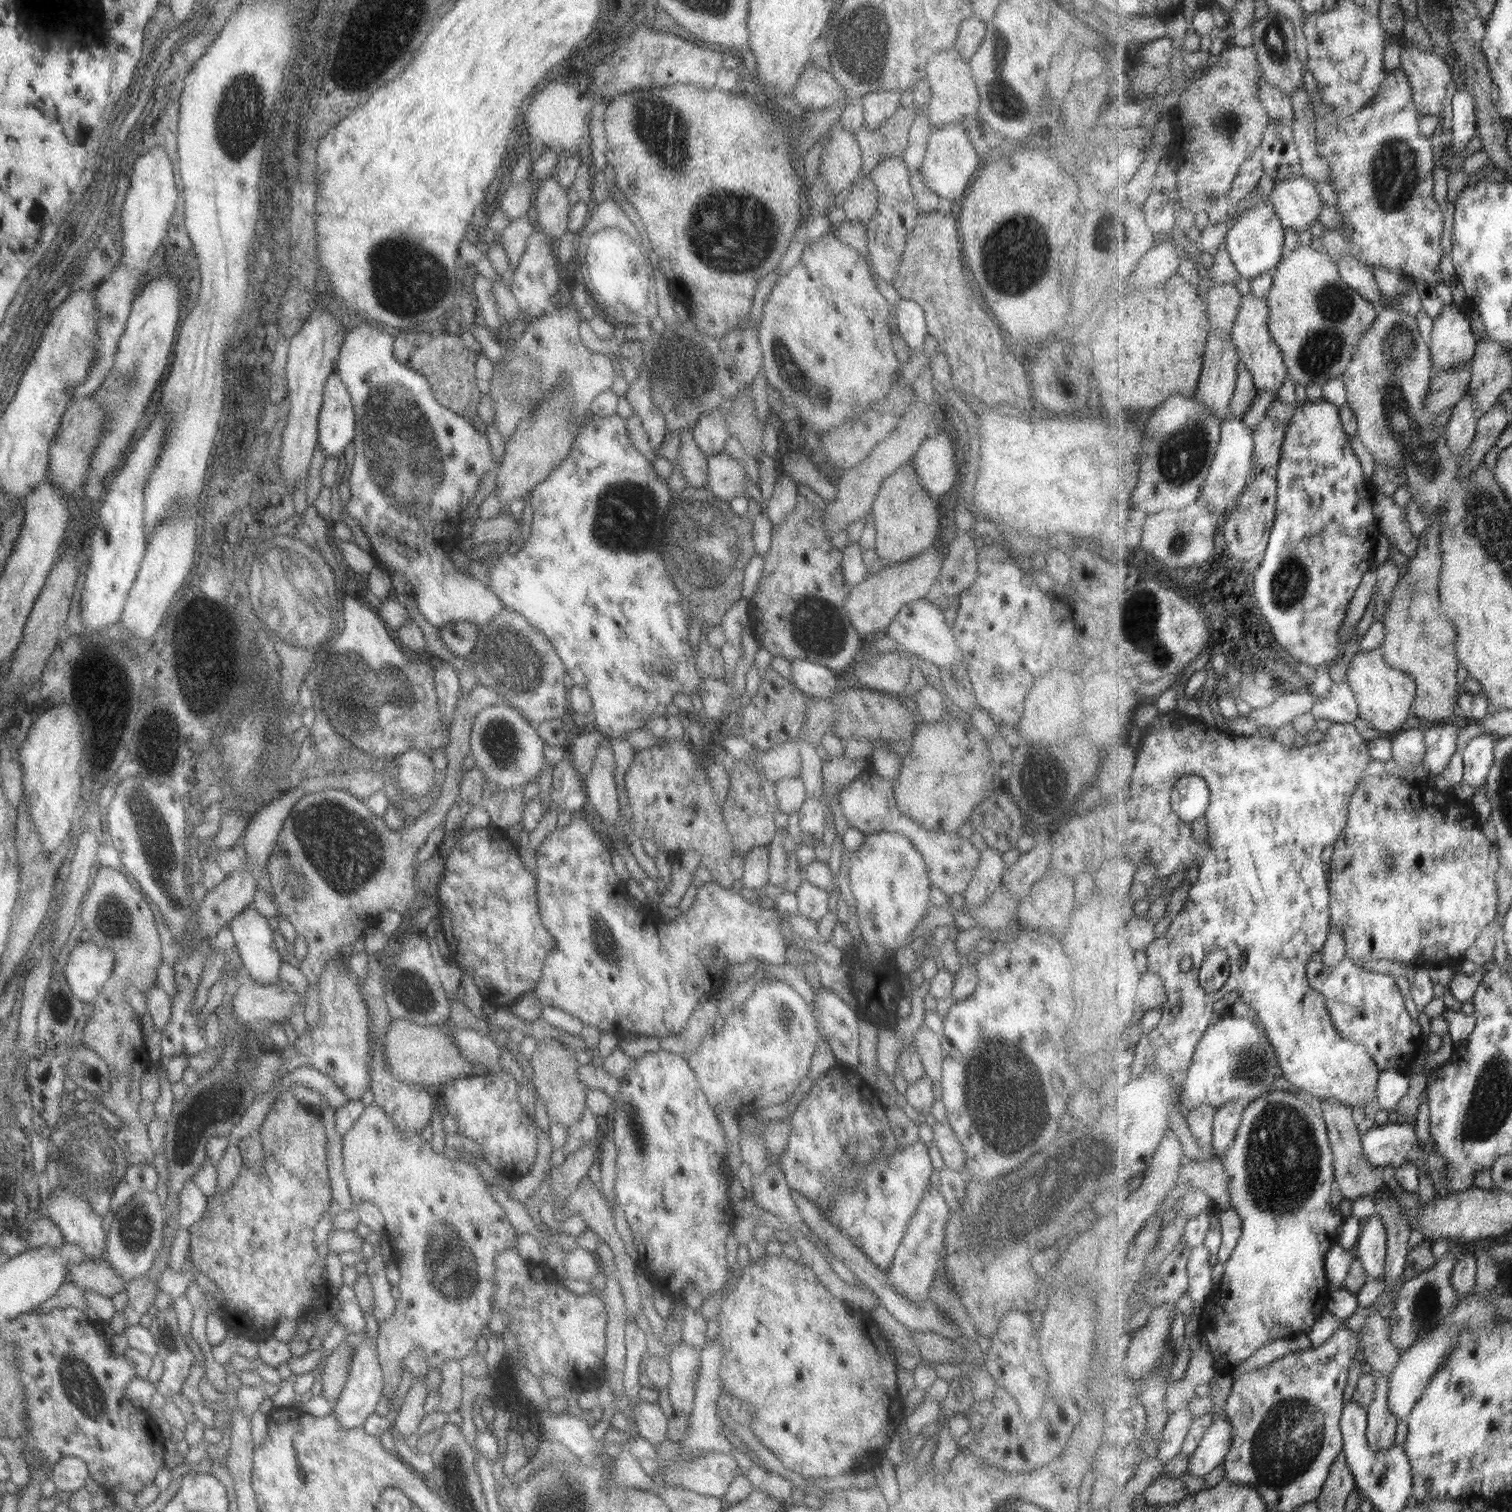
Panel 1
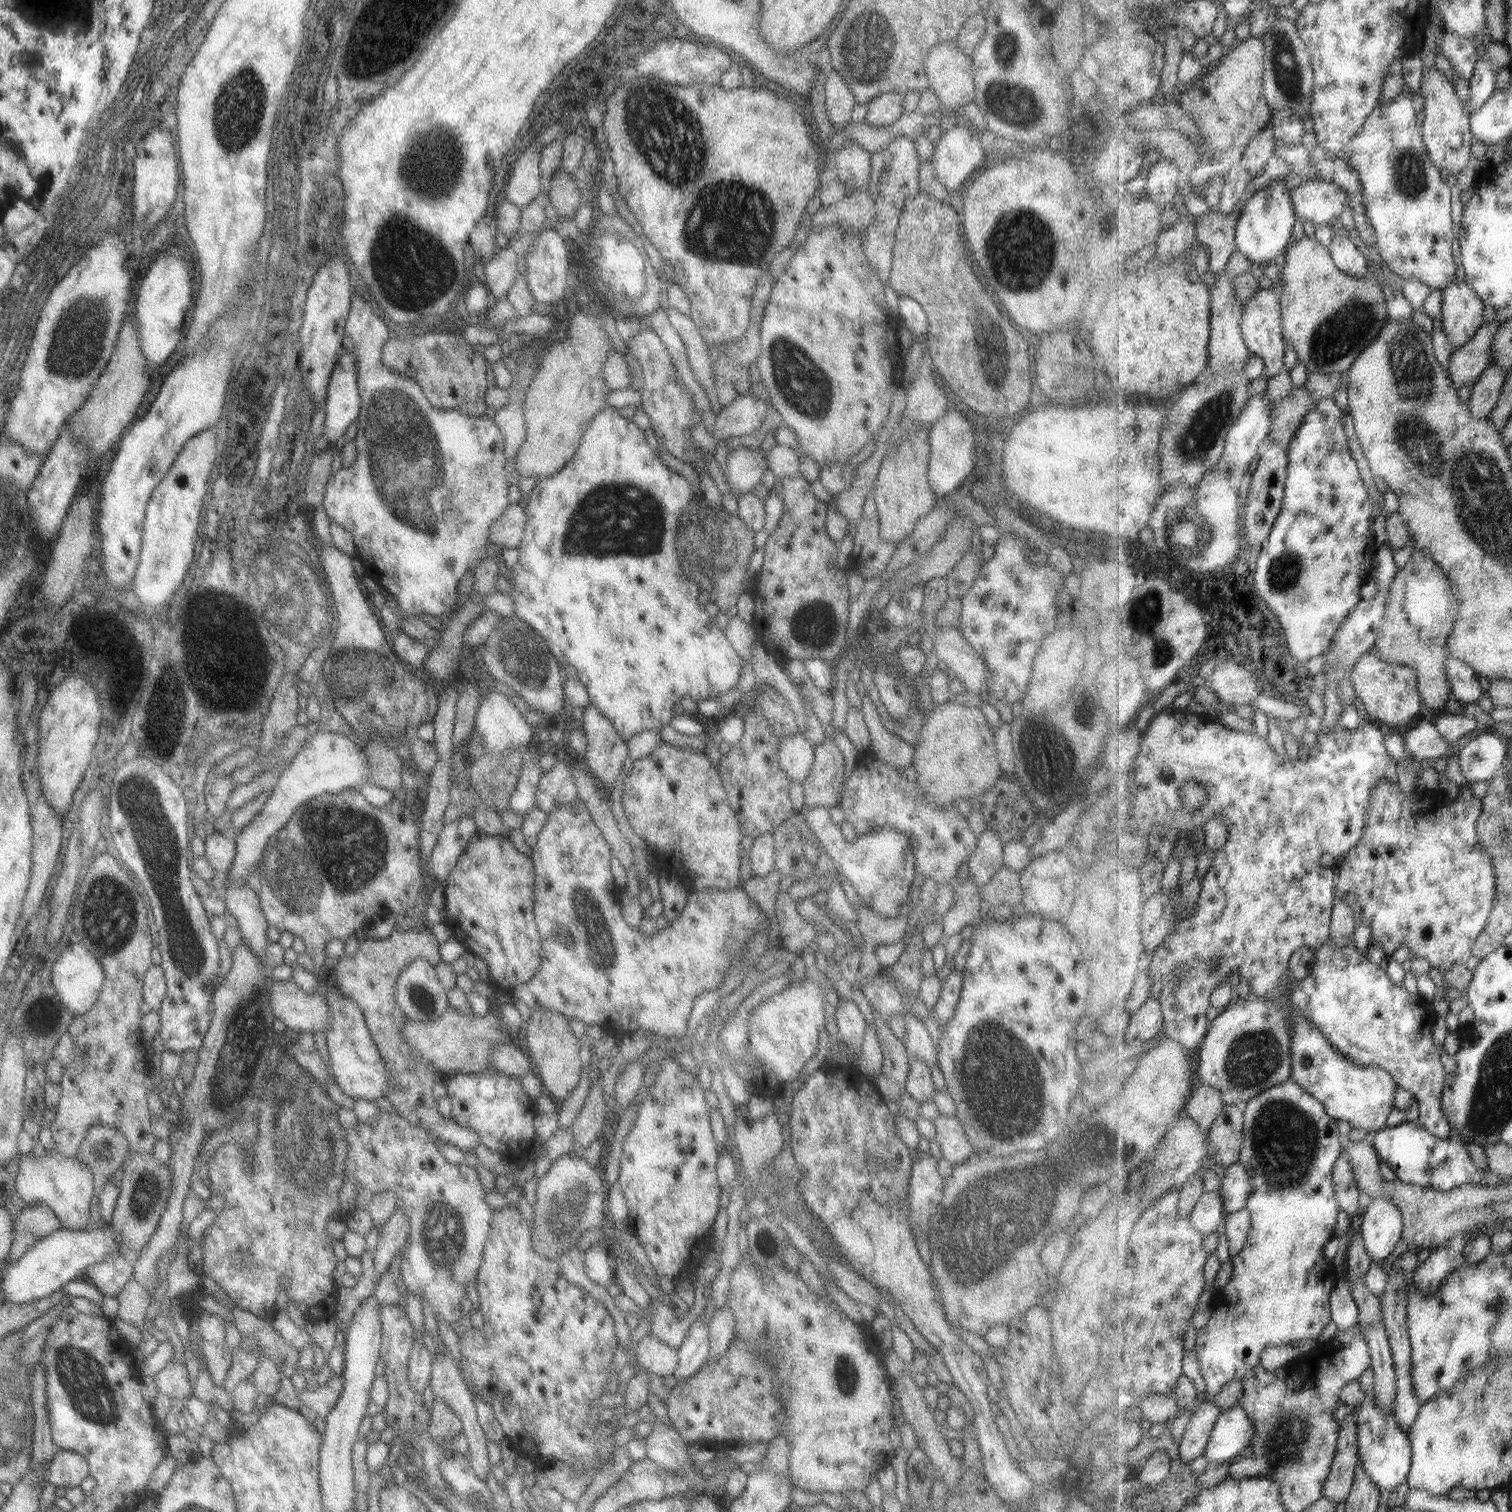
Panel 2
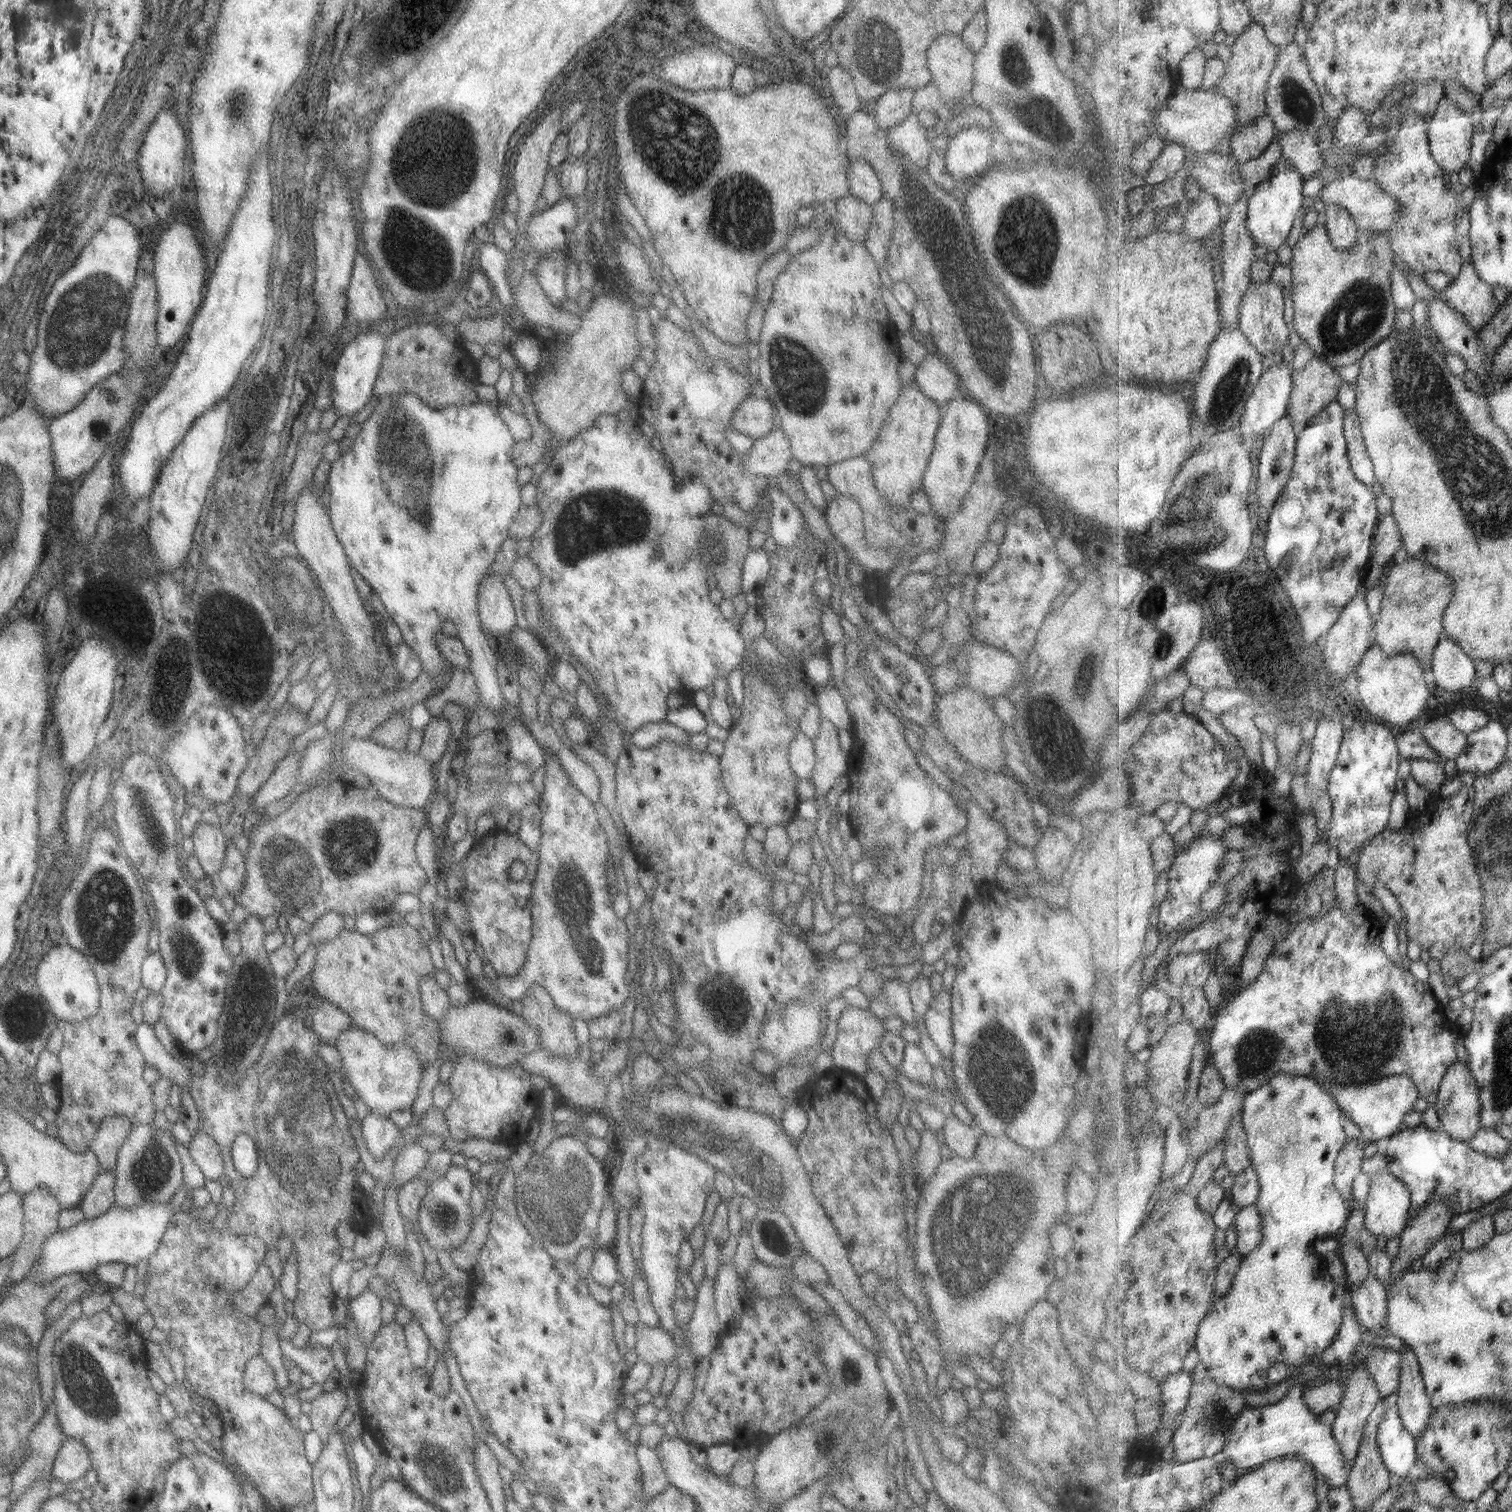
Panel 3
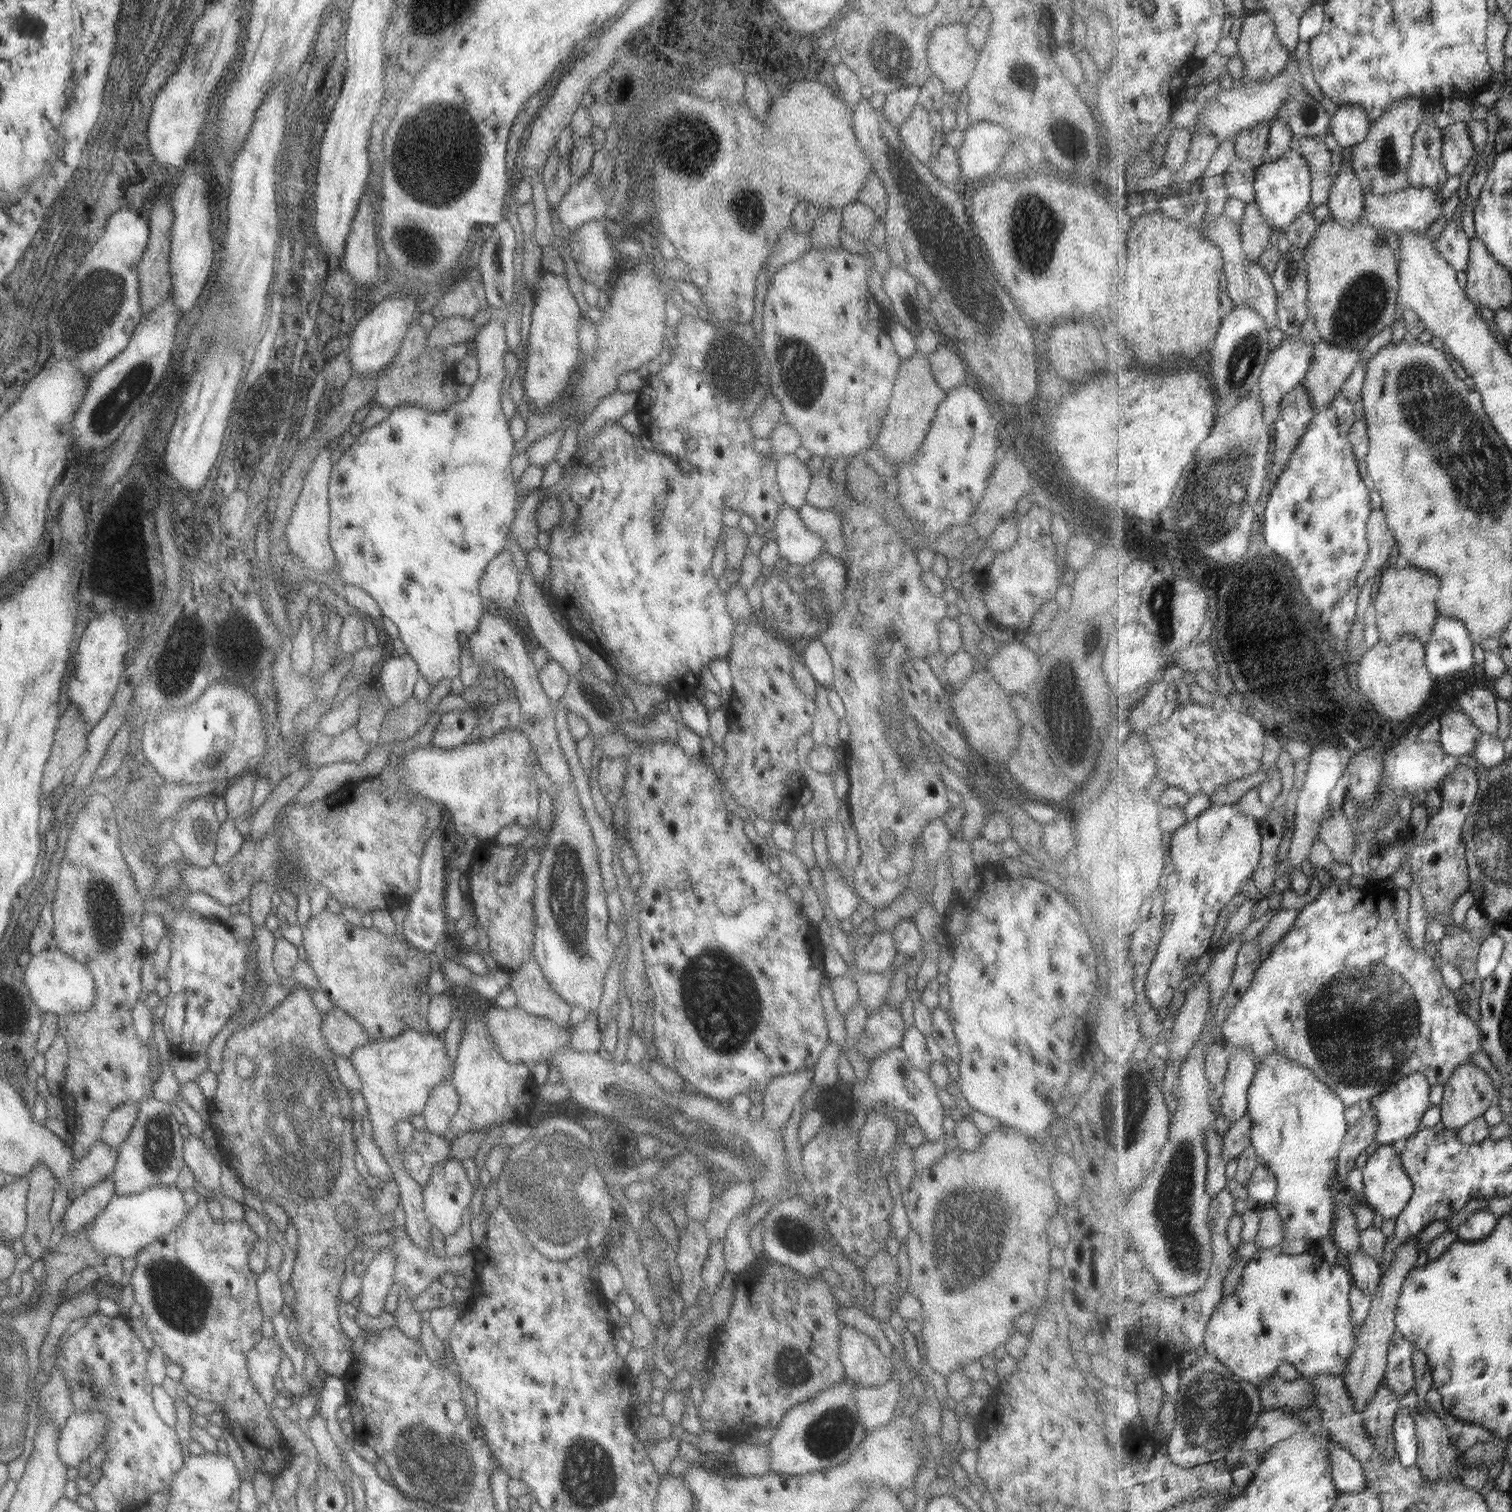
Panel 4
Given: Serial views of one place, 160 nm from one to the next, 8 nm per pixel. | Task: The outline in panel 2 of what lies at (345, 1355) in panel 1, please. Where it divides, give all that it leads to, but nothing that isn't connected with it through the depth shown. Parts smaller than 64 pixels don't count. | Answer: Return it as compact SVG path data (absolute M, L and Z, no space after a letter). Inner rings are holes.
M331 1372L330 1378L323 1387L312 1390L306 1388L299 1391L299 1403L313 1412L313 1416L318 1420L326 1416L327 1412L333 1408L342 1390L342 1377Z

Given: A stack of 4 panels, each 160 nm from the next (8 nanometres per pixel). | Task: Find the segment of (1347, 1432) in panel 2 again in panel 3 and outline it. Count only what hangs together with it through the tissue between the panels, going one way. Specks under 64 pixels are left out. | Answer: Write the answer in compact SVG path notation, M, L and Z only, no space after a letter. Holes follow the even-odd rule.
M1360 1360L1360 1362L1353 1362L1351 1365L1355 1370L1348 1379L1341 1379L1341 1382L1345 1384L1345 1393L1343 1394L1342 1403L1337 1409L1335 1419L1331 1424L1335 1440L1339 1443L1340 1451L1344 1454L1344 1460L1348 1462L1348 1466L1354 1464L1362 1445L1365 1425L1368 1423L1371 1413L1377 1408L1383 1398L1381 1393L1379 1393L1375 1379L1364 1368L1364 1362Z

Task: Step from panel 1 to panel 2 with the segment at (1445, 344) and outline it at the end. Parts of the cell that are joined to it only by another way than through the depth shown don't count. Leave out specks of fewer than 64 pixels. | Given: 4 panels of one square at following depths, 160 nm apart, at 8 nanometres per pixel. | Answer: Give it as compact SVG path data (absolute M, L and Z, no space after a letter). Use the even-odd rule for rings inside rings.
M1455 280L1442 290L1443 332L1453 349L1467 345L1484 326L1485 303L1467 280Z

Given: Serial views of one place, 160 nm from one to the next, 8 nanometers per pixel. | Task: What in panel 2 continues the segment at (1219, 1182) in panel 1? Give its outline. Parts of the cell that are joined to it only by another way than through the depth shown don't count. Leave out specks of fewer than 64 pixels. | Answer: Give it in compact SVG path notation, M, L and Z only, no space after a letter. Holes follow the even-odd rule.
M1239 1163L1225 1167L1218 1193L1222 1196L1224 1210L1234 1213L1243 1210L1249 1200L1252 1172L1246 1165Z

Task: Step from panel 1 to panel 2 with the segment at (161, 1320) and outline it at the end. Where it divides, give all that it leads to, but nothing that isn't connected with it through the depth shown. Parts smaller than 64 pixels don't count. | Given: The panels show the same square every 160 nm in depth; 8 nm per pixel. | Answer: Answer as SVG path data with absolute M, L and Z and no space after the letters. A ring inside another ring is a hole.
M172 1350L171 1358L158 1373L152 1374L152 1379L156 1392L181 1400L191 1396L191 1382L187 1377L187 1369L184 1364L174 1361L177 1354L180 1352Z

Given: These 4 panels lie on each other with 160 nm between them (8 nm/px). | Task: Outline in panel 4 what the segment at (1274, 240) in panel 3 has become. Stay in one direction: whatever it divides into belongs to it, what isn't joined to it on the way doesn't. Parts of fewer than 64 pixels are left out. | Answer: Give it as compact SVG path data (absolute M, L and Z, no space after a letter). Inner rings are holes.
M1296 145L1283 156L1265 161L1256 170L1255 201L1261 209L1261 214L1280 235L1285 235L1288 228L1312 203L1312 177L1310 164Z

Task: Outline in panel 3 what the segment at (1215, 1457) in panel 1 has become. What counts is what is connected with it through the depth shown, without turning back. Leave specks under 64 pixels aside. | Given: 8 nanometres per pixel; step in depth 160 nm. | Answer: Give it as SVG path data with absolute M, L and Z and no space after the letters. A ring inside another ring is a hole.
M1295 1382L1279 1402L1263 1402L1260 1406L1249 1406L1242 1410L1230 1428L1230 1437L1224 1448L1224 1452L1228 1455L1227 1461L1230 1464L1235 1464L1241 1471L1248 1471L1281 1456L1297 1455L1308 1460L1317 1473L1325 1475L1328 1483L1333 1487L1346 1485L1352 1466L1348 1466L1348 1462L1344 1460L1344 1454L1340 1451L1339 1443L1335 1440L1332 1425L1325 1426L1319 1423L1319 1415L1309 1408L1303 1395L1304 1388L1304 1384Z

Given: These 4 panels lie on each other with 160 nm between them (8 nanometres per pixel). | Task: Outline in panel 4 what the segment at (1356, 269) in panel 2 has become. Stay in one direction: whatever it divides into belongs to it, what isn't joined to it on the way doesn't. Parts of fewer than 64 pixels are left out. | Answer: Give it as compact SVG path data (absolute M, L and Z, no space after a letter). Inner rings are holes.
M1352 164L1339 168L1328 202L1332 218L1343 226L1351 226L1363 220L1365 212L1364 184L1356 175Z

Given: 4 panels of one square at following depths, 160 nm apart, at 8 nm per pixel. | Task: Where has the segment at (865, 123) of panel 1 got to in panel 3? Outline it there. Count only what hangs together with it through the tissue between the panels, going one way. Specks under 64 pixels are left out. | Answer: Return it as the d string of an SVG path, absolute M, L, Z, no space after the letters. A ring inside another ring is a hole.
M887 90L872 102L874 124L883 130L898 125L909 113L913 90Z

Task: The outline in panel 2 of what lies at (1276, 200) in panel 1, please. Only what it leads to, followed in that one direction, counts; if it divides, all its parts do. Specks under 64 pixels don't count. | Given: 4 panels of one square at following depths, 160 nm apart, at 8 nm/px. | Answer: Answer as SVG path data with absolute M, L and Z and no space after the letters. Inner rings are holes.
M1323 179L1303 180L1290 193L1296 216L1299 220L1310 220L1314 226L1331 224L1350 202L1346 190Z

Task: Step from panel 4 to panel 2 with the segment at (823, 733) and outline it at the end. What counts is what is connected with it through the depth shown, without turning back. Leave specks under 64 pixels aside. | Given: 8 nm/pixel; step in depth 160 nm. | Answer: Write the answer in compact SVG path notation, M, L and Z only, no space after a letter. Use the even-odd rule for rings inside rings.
M829 731L820 743L814 745L813 763L811 764L805 779L801 783L804 797L803 809L825 807L825 809L831 810L831 808L837 806L837 803L842 796L843 775L845 774L843 765L843 757L839 749L835 746Z

